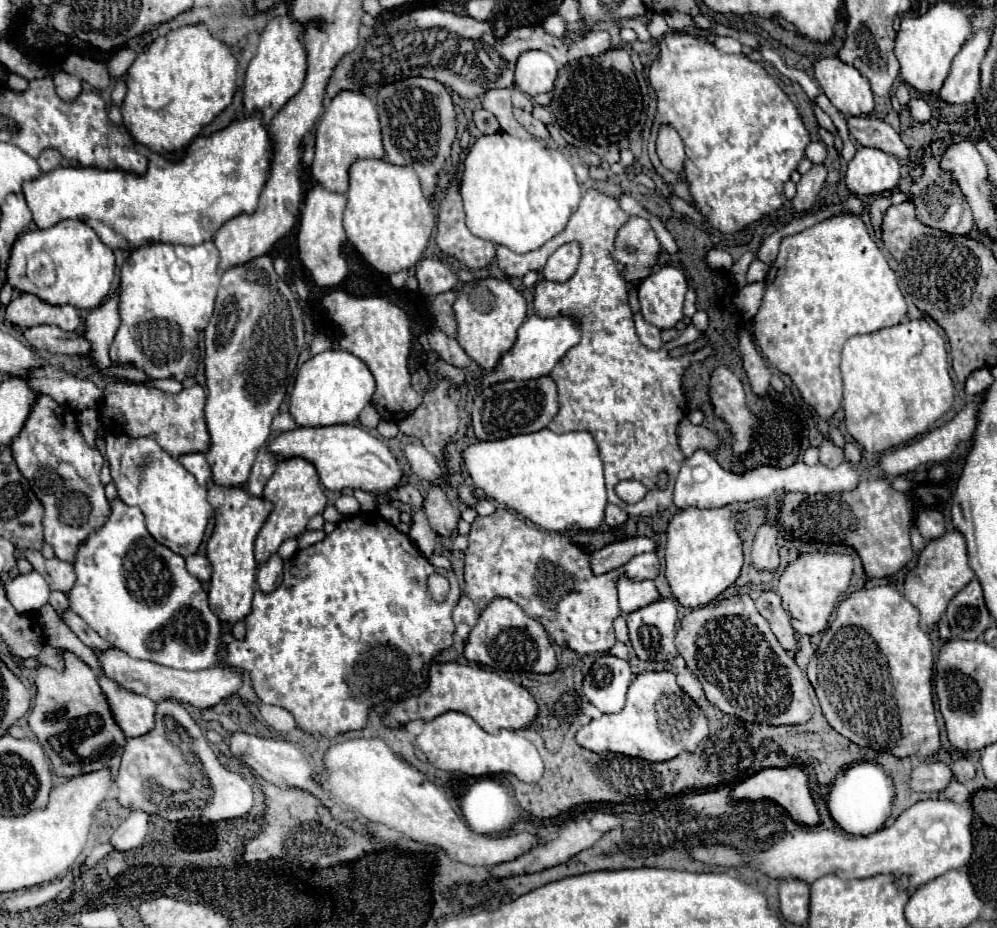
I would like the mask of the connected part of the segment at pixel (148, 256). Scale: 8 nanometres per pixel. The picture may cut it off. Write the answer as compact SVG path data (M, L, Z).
M213 242L197 246L183 244L149 244L133 250L121 268L121 326L111 344L109 356L119 366L135 366L147 374L149 380L187 380L199 368L199 332L207 326L213 314L219 272L219 250Z

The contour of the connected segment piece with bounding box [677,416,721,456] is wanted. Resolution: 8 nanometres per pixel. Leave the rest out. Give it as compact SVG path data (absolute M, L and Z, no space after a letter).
M687 416L681 420L677 436L679 436L679 448L685 456L691 456L697 448L703 448L703 450L711 452L711 450L721 446L715 432L707 430L705 426L693 426Z

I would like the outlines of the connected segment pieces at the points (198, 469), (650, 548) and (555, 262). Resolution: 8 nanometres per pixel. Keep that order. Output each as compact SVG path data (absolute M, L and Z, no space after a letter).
M201 452L185 454L185 456L179 458L179 462L185 466L187 472L191 472L197 478L197 484L199 486L205 486L207 480L211 478L211 466L209 466L205 454L201 454Z
M635 536L635 538L627 538L623 542L613 542L597 552L591 554L591 568L597 574L603 574L607 570L613 570L621 564L625 564L627 560L631 560L637 554L643 552L655 552L657 550L657 542L653 538L647 536Z
M573 242L563 244L549 256L549 260L543 268L543 278L551 280L551 282L567 282L577 270L579 256L581 256L579 244L573 244Z

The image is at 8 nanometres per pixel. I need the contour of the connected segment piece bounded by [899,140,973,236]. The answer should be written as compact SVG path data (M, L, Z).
M933 140L921 160L925 172L923 172L923 178L919 182L911 182L907 178L903 178L899 182L899 190L903 192L911 192L913 194L913 204L917 208L917 218L923 222L923 224L929 224L933 228L939 228L943 232L949 232L949 234L961 234L961 236L967 236L973 228L973 216L971 216L971 210L969 210L969 204L965 200L965 196L961 194L961 190L957 188L957 184L953 184L953 180L949 180L949 174L941 168L941 156L945 152L949 144L941 142L941 140Z

